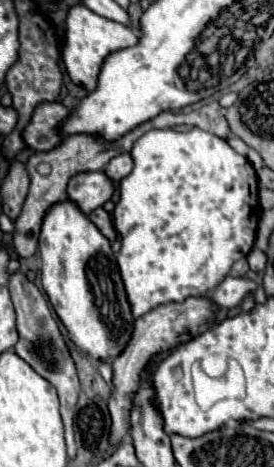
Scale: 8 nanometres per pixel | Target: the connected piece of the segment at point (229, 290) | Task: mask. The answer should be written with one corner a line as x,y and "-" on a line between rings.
225,277
223,285
215,289
213,295
209,295
219,307
241,307
243,299
247,295
253,295
257,291
257,283
245,277

